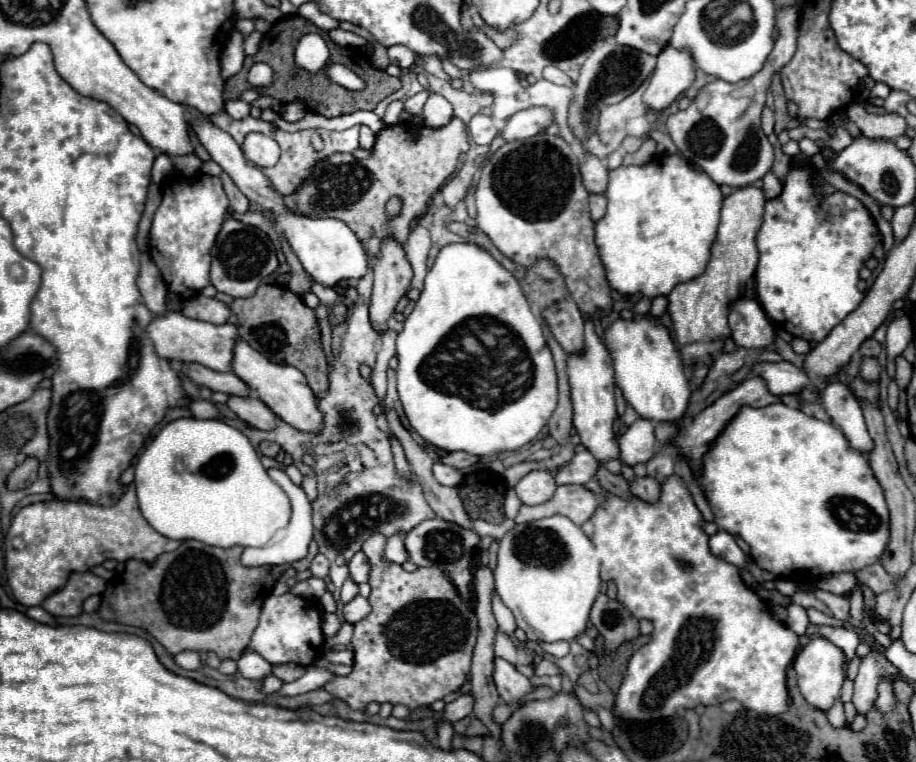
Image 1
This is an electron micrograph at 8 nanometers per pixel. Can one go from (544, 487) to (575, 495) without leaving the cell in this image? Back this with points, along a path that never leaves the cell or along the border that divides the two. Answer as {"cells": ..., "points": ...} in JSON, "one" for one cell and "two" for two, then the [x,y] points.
{"cells":"two","points":[[523,505],[536,506],[548,502],[555,495],[558,485]]}

